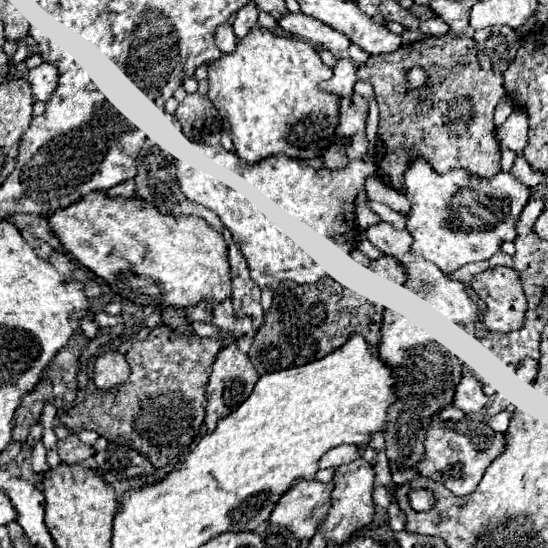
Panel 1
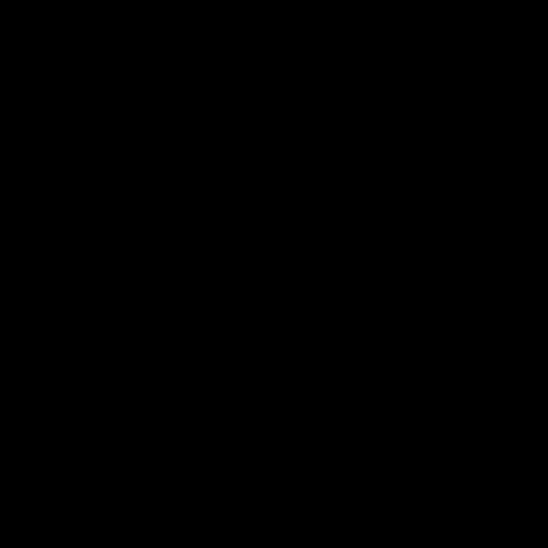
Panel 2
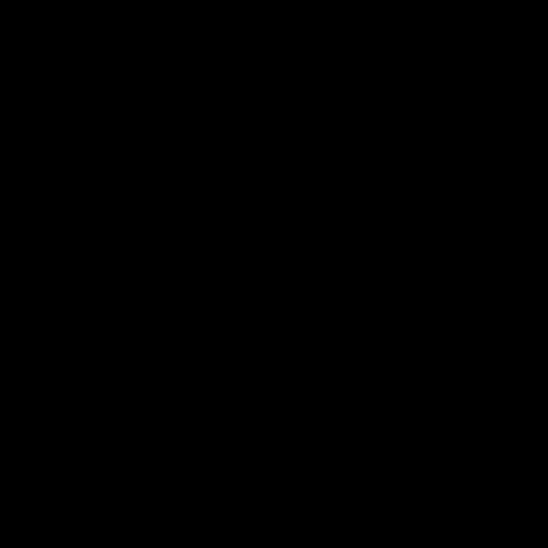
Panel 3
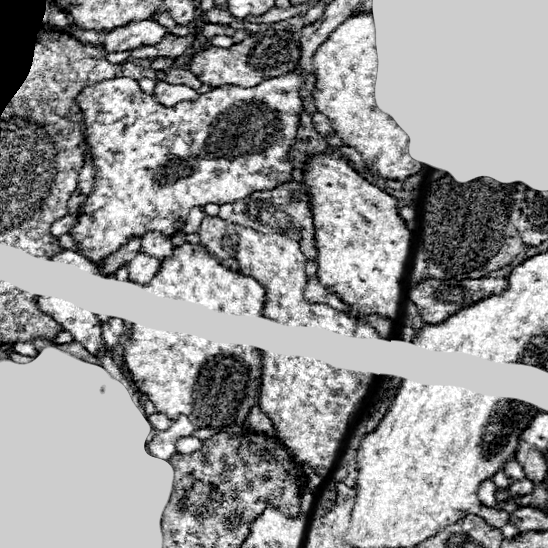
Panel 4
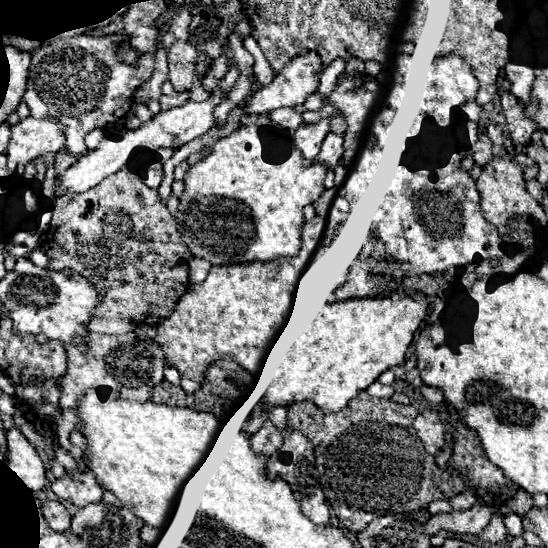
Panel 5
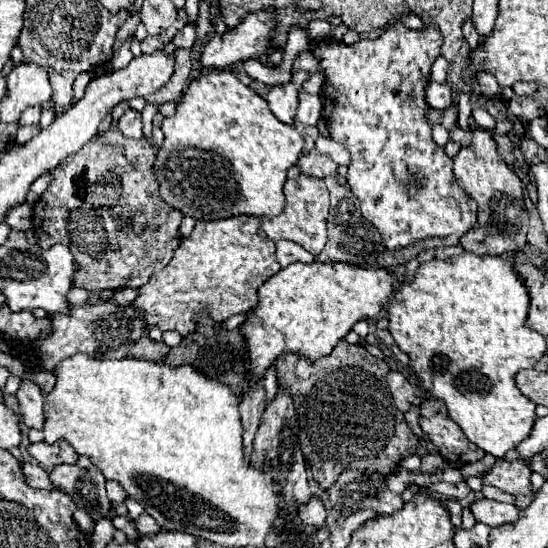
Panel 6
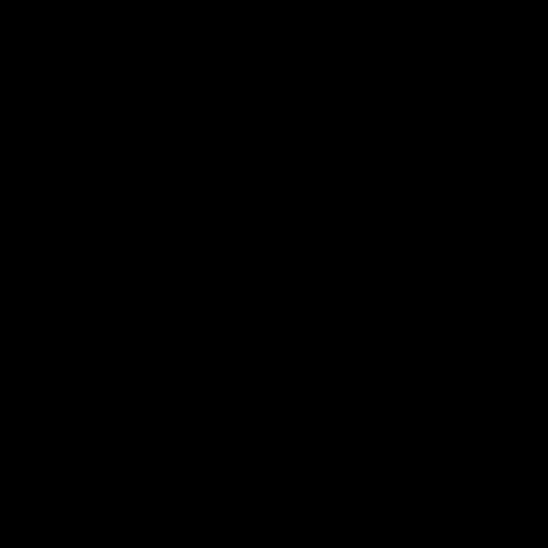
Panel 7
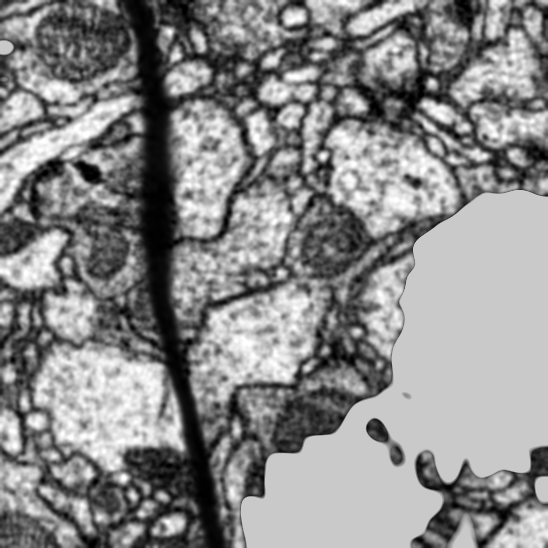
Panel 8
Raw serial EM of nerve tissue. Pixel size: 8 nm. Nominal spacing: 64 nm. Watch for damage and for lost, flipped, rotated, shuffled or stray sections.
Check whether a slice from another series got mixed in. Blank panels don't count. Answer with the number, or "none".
none

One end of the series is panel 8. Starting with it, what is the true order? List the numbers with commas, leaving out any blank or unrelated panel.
8, 6, 5, 4, 1

